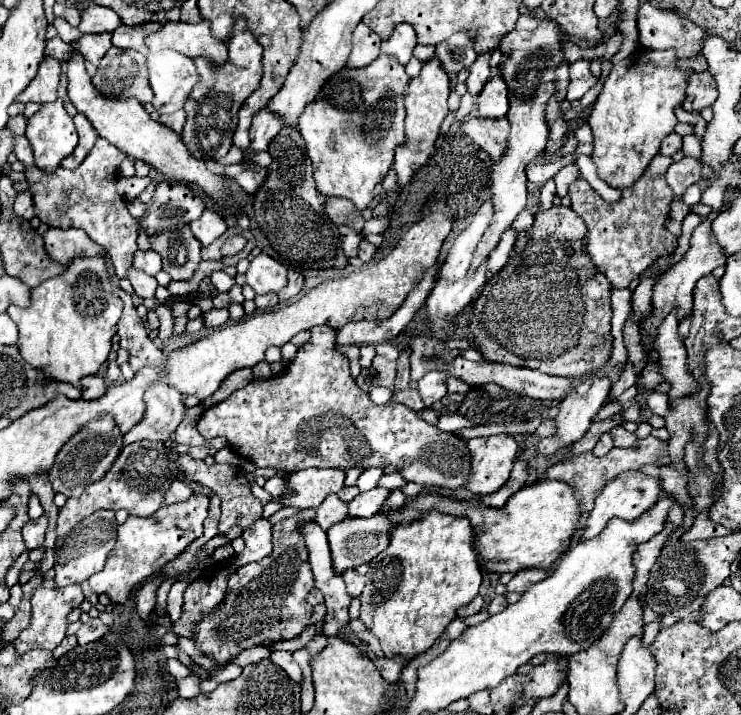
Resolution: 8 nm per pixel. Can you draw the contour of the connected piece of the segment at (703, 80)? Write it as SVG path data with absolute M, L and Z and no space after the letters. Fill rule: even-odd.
M708 71L694 73L692 79L688 81L686 91L688 93L686 93L686 99L682 103L686 111L702 111L704 107L710 107L718 97L716 81Z

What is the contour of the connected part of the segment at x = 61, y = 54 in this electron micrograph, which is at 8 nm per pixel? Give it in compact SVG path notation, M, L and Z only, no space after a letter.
M56 35L54 39L48 39L48 41L46 41L44 53L50 55L50 57L56 57L58 61L68 61L68 59L72 57L74 49L72 49L68 43L64 43L64 41Z

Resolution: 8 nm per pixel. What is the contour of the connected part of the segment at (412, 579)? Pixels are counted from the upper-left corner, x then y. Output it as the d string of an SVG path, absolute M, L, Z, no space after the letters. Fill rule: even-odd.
M438 511L426 513L424 519L414 521L408 527L396 527L390 533L390 545L380 553L364 575L366 585L360 595L360 621L370 633L380 639L384 657L400 655L406 661L414 659L422 651L428 651L434 641L444 633L446 625L456 619L456 609L468 605L480 589L482 573L474 551L474 533L470 521L464 517L452 517Z

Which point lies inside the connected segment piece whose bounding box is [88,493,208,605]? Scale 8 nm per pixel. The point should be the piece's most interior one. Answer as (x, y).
(144, 546)

